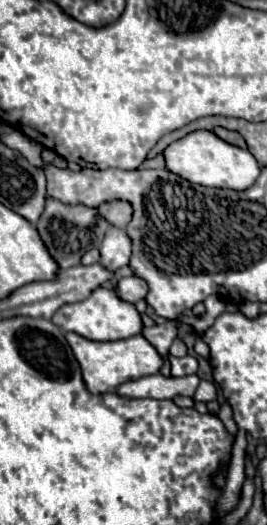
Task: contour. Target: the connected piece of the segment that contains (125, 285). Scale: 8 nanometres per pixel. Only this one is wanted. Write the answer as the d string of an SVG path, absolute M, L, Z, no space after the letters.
M125 277L125 279L119 279L119 287L117 287L117 293L121 299L129 301L129 303L137 303L139 299L143 299L147 295L147 285L145 281L141 281L141 277Z

